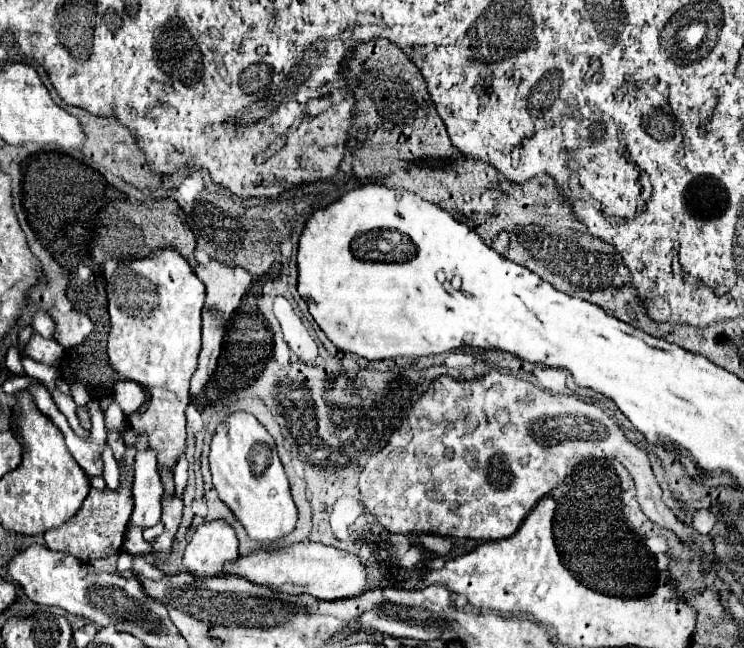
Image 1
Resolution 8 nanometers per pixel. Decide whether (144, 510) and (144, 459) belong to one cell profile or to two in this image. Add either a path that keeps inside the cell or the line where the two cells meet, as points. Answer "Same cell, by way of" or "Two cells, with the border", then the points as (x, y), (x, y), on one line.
Same cell, by way of (143, 485)

